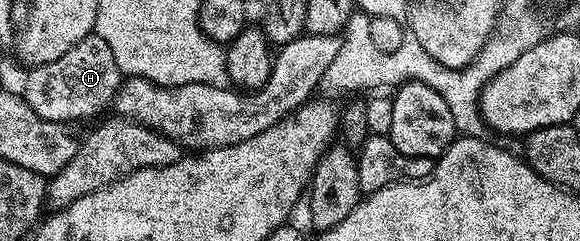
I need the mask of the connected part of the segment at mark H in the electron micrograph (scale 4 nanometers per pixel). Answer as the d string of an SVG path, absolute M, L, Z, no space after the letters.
M96 34L75 42L67 54L55 58L55 62L35 64L25 76L23 98L39 114L56 124L68 125L69 120L85 120L88 116L100 117L105 107L112 105L123 83L123 73L107 47L107 42Z

